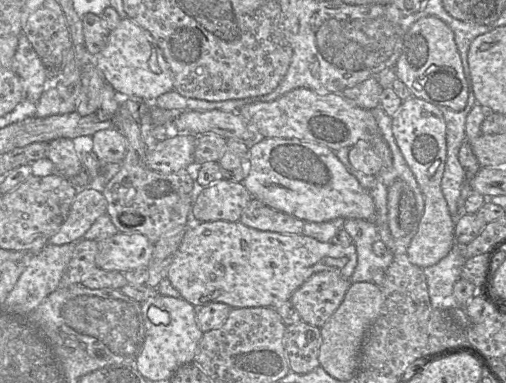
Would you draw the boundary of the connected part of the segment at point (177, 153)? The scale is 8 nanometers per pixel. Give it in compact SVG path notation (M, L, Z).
M179 133L157 141L154 149L146 150L146 166L154 171L170 174L192 166L197 136Z

